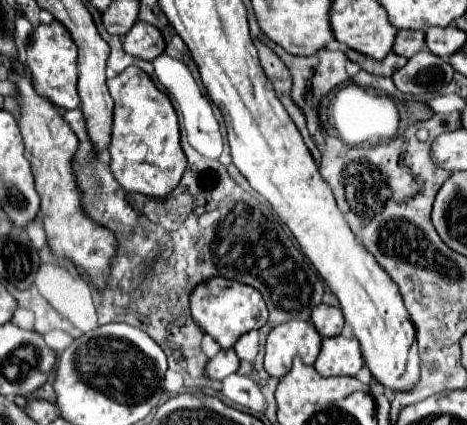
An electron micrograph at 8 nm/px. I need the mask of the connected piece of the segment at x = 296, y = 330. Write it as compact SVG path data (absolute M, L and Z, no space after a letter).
M300 319L282 323L266 337L264 369L268 375L280 379L290 371L294 357L300 357L306 365L314 365L320 353L320 343L322 337L312 323Z

